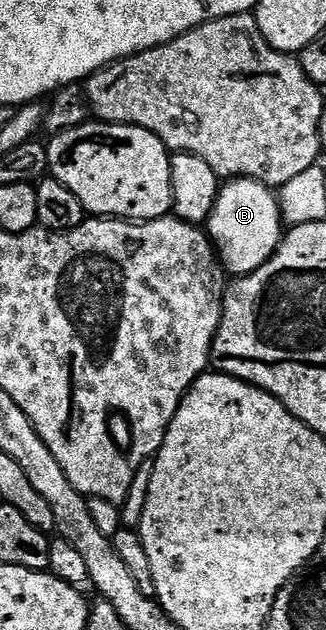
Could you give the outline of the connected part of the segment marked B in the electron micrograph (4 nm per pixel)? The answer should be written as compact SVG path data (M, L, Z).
M251 177L228 179L220 186L220 194L206 222L206 232L215 248L220 264L233 278L258 271L276 254L286 232L286 222L277 194L269 186Z

